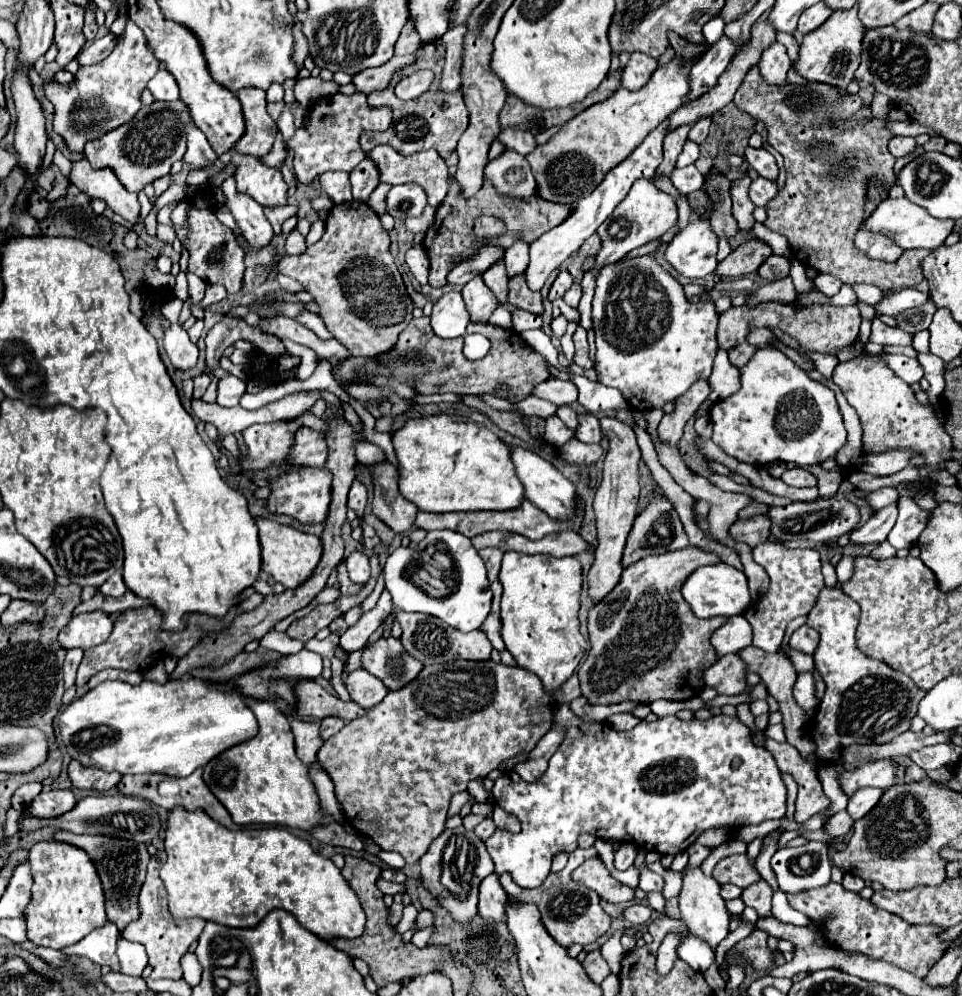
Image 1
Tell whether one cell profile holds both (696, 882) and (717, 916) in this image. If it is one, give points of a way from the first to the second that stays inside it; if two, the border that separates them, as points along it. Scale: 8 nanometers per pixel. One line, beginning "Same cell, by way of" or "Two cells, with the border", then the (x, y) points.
Same cell, by way of (704, 901)

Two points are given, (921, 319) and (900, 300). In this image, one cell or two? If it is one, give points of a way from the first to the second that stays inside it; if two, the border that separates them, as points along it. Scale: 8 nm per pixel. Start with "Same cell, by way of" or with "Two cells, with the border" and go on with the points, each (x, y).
Two cells, with the border (895, 318), (899, 313), (907, 309), (914, 309), (924, 305), (930, 298)

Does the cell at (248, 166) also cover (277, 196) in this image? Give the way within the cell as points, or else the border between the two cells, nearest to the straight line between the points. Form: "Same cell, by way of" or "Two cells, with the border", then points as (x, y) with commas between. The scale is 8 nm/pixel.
Same cell, by way of (275, 198)

